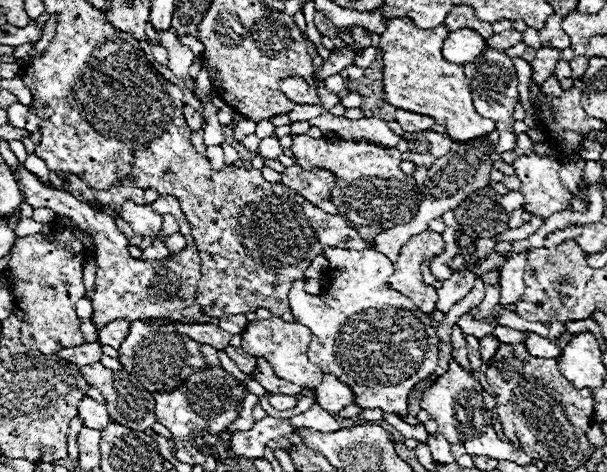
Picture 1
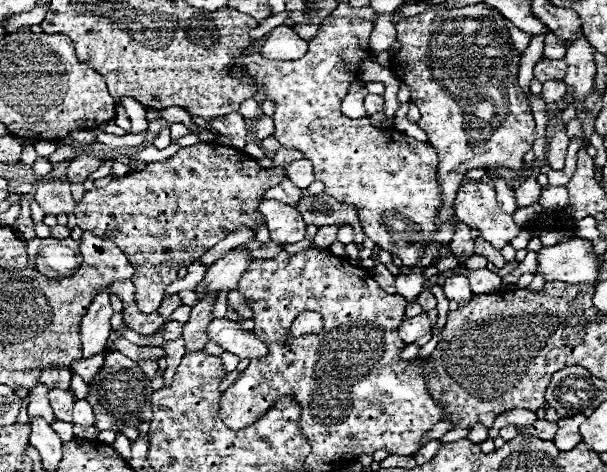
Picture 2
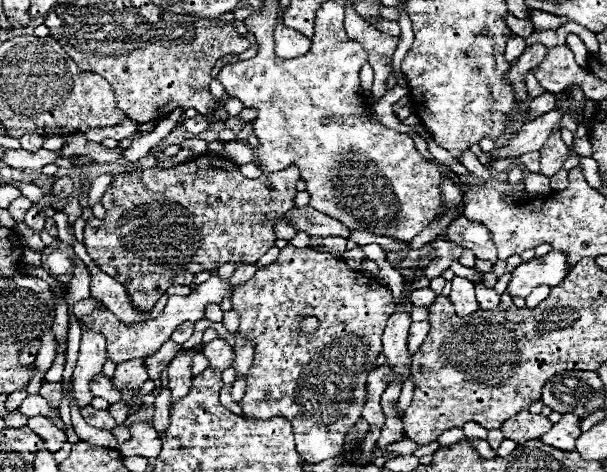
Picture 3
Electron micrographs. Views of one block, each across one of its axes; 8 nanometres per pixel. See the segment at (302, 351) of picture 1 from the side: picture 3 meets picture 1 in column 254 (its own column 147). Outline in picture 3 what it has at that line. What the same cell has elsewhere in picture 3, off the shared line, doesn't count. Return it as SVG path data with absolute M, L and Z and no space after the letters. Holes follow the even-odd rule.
M212 276L210 280L198 284L198 288L190 294L190 296L170 296L166 302L166 308L160 316L156 316L154 320L146 320L146 322L136 322L132 326L122 324L108 308L96 308L92 314L78 318L82 330L92 330L92 332L100 332L106 336L106 350L108 350L108 358L114 364L122 364L128 360L136 360L136 358L146 358L154 352L158 352L162 348L164 342L170 340L172 332L184 322L198 322L204 316L204 306L210 302L220 302L224 296L230 294L230 284L228 280L220 280L220 276Z

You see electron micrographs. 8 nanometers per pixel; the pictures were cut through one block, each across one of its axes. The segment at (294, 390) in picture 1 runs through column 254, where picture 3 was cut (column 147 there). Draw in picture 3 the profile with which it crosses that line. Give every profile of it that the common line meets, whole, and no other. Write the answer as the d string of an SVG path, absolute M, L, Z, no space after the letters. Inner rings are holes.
M128 360L128 362L116 366L112 384L118 388L124 388L124 390L136 390L146 380L148 380L148 372L146 372L144 360Z

